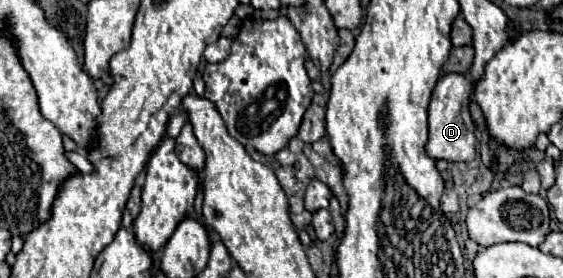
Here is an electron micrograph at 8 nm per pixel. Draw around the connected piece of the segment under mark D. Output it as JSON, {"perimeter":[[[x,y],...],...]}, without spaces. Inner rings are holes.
{"perimeter":[[[446,74],[436,82],[428,108],[430,136],[426,142],[426,154],[434,160],[448,162],[470,162],[476,158],[476,126],[468,112],[468,100],[472,94],[472,84],[462,74]]]}

